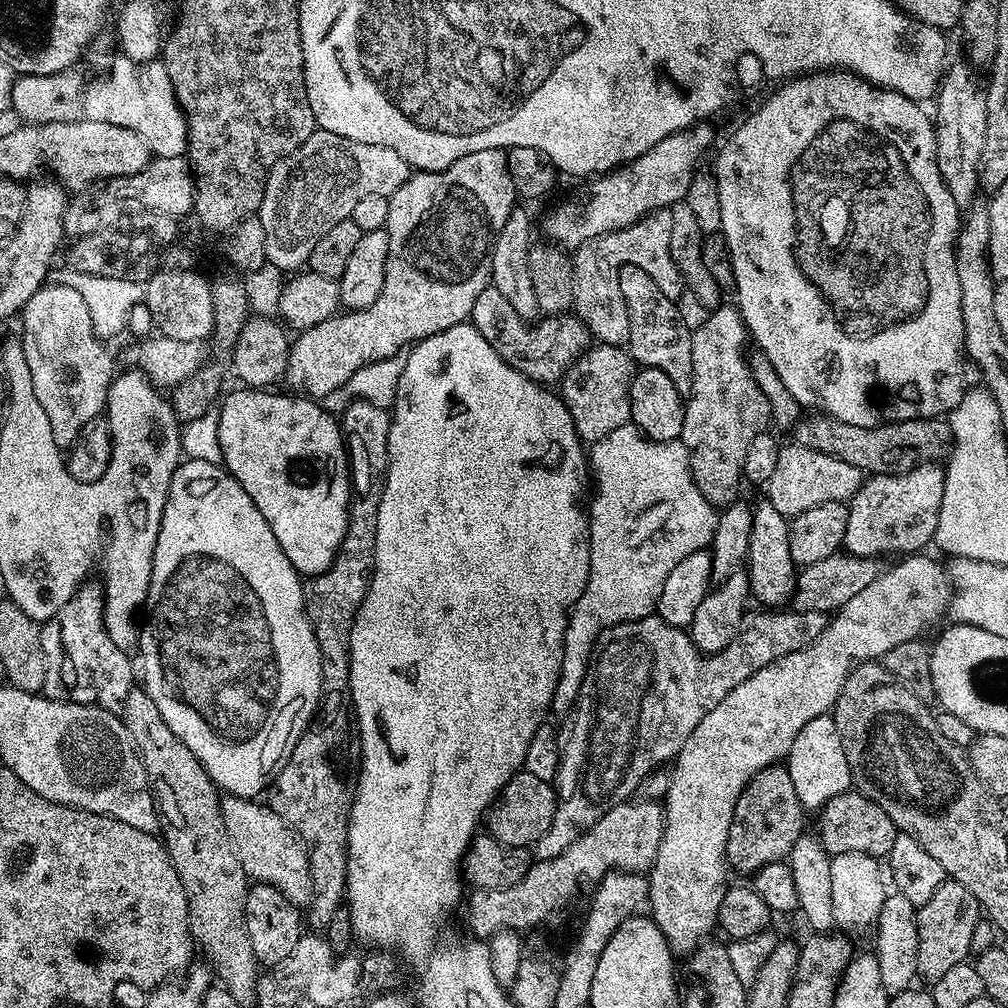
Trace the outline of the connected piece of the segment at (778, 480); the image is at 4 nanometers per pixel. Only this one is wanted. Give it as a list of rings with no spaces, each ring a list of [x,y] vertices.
[[[800,454],[804,456],[781,455],[780,464],[774,470],[772,480],[776,484],[774,503],[778,514],[786,518],[794,518],[814,506],[822,506],[826,502],[851,501],[864,483],[866,476],[859,468],[850,466],[850,462],[842,462],[833,456],[819,454]]]

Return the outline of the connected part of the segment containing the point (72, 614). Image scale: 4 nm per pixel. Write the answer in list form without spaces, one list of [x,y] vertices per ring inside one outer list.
[[[92,583],[81,584],[79,590],[49,620],[43,621],[40,637],[48,673],[44,679],[42,692],[51,700],[69,700],[75,704],[96,704],[100,708],[119,713],[134,687],[132,664],[128,661],[129,653],[125,649],[114,646],[114,638],[108,631],[104,618],[104,589],[99,583]]]

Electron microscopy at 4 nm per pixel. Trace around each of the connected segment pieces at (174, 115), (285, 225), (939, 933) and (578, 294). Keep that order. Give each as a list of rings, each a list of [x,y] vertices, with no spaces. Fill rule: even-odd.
[[[123,54],[117,55],[112,69],[105,76],[90,81],[85,88],[83,78],[74,73],[69,70],[55,72],[52,76],[21,75],[12,85],[11,111],[32,126],[50,122],[73,124],[82,119],[110,122],[143,138],[153,157],[178,158],[187,153],[188,124],[176,103],[166,66],[159,59],[139,64]]]
[[[316,129],[292,154],[280,159],[267,176],[257,216],[265,233],[266,262],[288,272],[303,269],[314,245],[337,222],[351,217],[355,203],[367,195],[390,197],[412,175],[401,155]]]
[[[945,879],[938,890],[934,890],[930,902],[922,906],[916,913],[916,925],[918,926],[918,962],[916,963],[916,975],[922,981],[935,982],[942,978],[942,974],[949,972],[953,966],[965,963],[972,952],[972,939],[974,938],[974,926],[982,918],[982,905],[954,879]]]
[[[657,208],[654,212],[649,212],[648,215],[642,217],[638,222],[634,222],[630,226],[626,226],[622,230],[614,230],[610,234],[602,234],[598,238],[594,238],[590,242],[586,242],[581,248],[575,249],[571,253],[572,257],[572,273],[574,274],[574,302],[572,303],[574,309],[574,315],[588,327],[589,337],[595,338],[601,344],[615,344],[617,346],[627,345],[628,335],[630,334],[630,318],[626,314],[626,302],[622,298],[622,290],[618,286],[618,274],[620,273],[620,268],[624,264],[633,264],[638,266],[642,270],[646,270],[646,274],[650,274],[650,278],[654,278],[654,282],[658,286],[658,290],[667,292],[673,297],[680,298],[680,295],[685,295],[685,283],[684,279],[680,274],[678,266],[674,262],[674,258],[671,257],[671,214],[669,209]]]

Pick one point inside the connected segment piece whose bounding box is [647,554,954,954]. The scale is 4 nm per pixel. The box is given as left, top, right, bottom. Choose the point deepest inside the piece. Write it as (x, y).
(752, 728)

